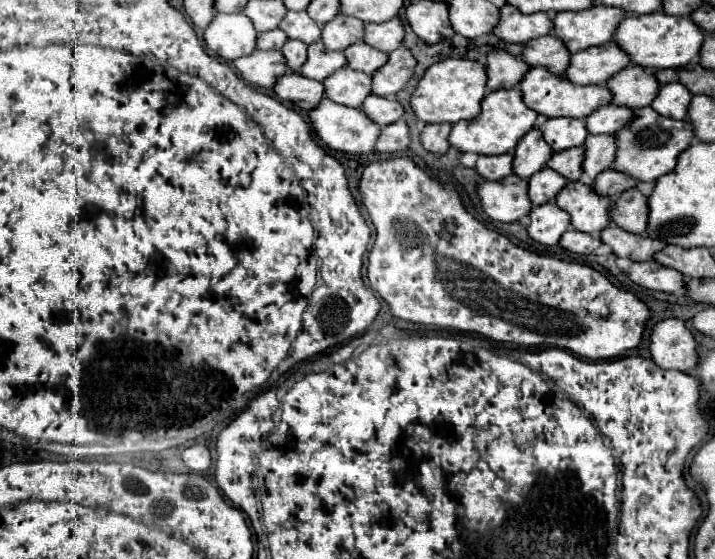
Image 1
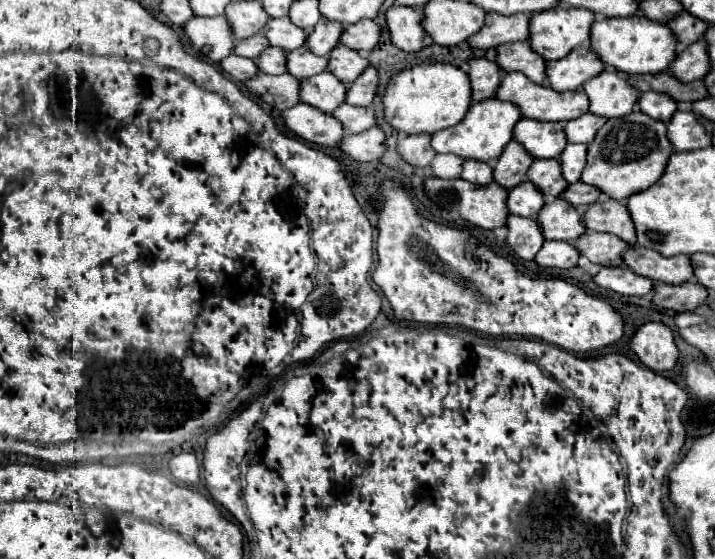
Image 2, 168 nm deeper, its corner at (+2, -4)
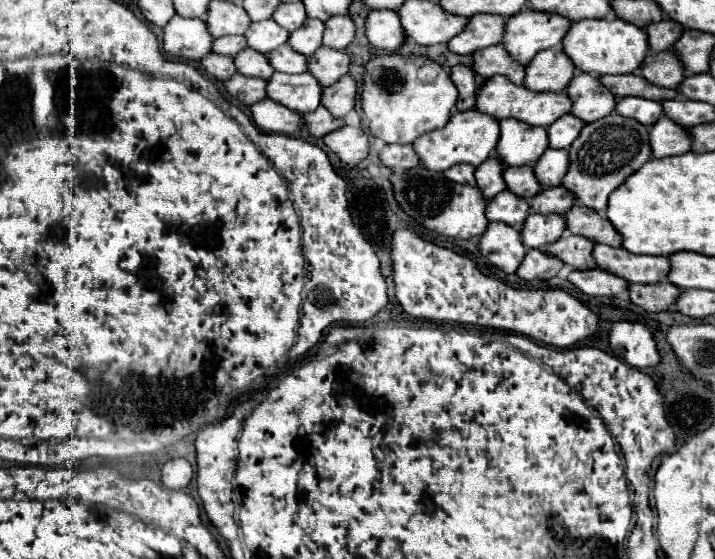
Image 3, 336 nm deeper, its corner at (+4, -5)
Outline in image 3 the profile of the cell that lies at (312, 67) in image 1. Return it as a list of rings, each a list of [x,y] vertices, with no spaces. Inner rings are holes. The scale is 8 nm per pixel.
[[[282,45],[274,51],[270,51],[268,57],[268,63],[274,67],[274,71],[280,71],[280,73],[306,73],[308,67],[306,67],[306,57],[296,53],[292,47],[288,45]],[[284,69],[298,69],[298,71],[284,71]]]

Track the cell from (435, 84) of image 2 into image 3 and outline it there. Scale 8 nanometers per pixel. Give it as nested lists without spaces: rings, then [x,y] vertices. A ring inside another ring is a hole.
[[[374,53],[362,75],[360,103],[366,125],[376,139],[382,139],[388,145],[408,145],[426,131],[444,127],[452,115],[456,99],[458,91],[454,89],[450,75],[438,63],[422,55],[404,57],[400,53]]]

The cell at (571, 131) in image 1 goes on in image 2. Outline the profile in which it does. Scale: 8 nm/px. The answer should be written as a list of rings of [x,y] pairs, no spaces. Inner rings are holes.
[[[522,118],[516,124],[514,140],[518,140],[534,158],[558,158],[568,144],[560,122],[536,122],[528,118]]]

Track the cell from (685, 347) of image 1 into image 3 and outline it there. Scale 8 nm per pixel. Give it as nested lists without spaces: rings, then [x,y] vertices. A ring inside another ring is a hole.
[[[630,321],[612,323],[608,343],[616,357],[624,359],[628,365],[636,369],[654,367],[660,361],[656,341],[642,323],[630,323]]]

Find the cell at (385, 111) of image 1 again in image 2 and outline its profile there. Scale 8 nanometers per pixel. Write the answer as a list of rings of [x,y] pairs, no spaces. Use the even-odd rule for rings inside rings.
[[[344,104],[344,106],[338,106],[332,112],[332,116],[336,116],[350,134],[358,134],[358,132],[364,132],[364,130],[376,126],[376,112],[372,106],[370,108],[362,108],[362,106],[358,108],[358,106]]]

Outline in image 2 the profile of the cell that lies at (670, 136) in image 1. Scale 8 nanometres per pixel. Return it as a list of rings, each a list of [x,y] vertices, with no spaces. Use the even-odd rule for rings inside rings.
[[[638,110],[628,116],[610,118],[588,146],[588,164],[582,182],[598,186],[616,200],[626,200],[660,180],[672,152],[672,142],[668,142],[664,122],[656,122]]]

